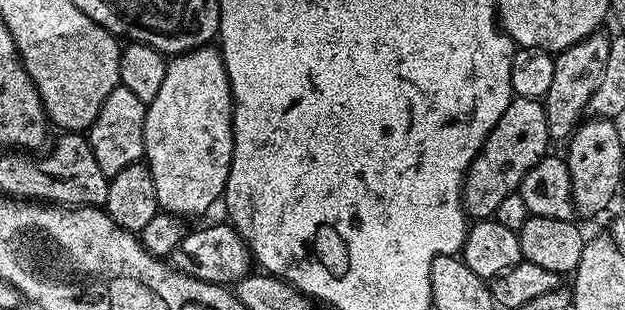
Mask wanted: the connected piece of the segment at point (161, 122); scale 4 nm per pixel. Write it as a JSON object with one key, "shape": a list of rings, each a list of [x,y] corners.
{"shape":[[[205,46],[176,54],[168,60],[162,90],[144,114],[144,160],[154,178],[154,190],[163,211],[173,216],[200,216],[224,194],[232,161],[232,91],[219,47]]]}

